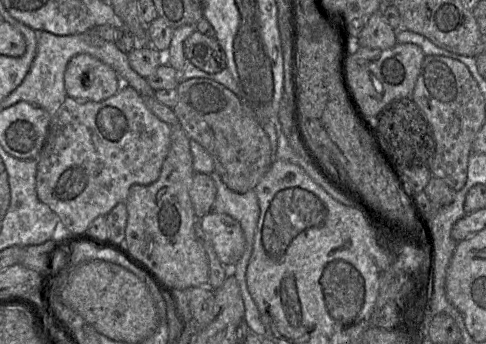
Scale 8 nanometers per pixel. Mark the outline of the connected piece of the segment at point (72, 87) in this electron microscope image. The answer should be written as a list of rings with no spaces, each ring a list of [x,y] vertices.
[[[78,54],[67,64],[64,85],[68,97],[100,102],[115,95],[123,83],[109,65],[89,54]]]

